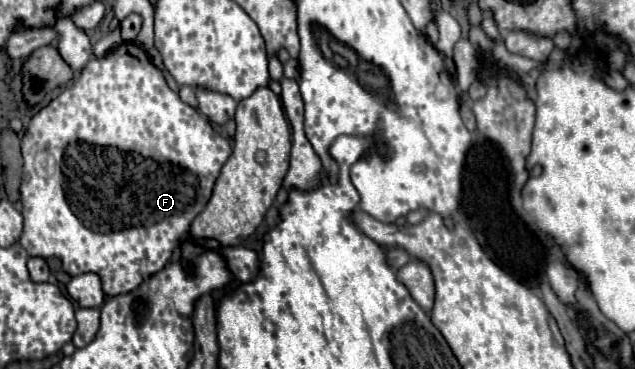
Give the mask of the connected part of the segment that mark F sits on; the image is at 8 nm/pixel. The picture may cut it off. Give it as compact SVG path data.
M135 42L119 44L111 54L103 58L93 58L75 80L73 88L63 90L55 100L51 100L45 108L41 108L29 122L29 132L25 130L23 136L23 182L21 182L21 202L23 202L23 248L29 256L43 256L43 258L59 258L63 262L63 270L71 276L83 272L95 272L103 280L103 292L113 298L119 294L133 292L145 280L149 280L155 272L163 270L169 258L173 256L175 246L179 244L181 236L187 234L193 218L205 208L211 196L211 188L221 172L221 166L231 154L231 146L227 139L211 128L209 120L199 114L189 104L183 104L179 96L167 86L161 70L149 62L147 52L137 46Z

